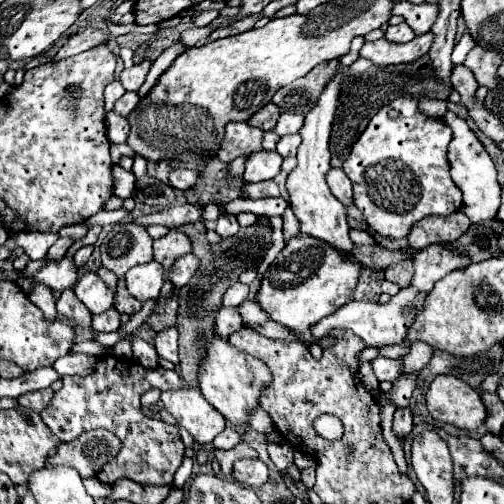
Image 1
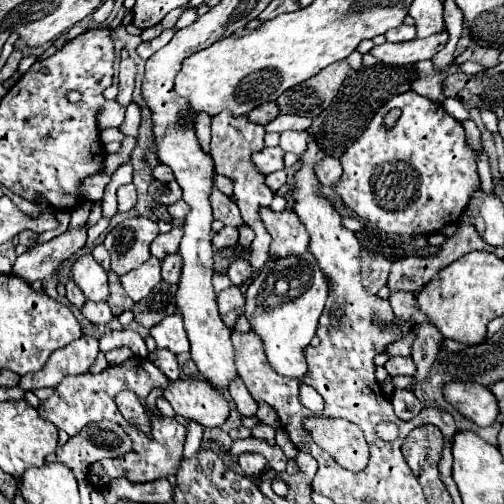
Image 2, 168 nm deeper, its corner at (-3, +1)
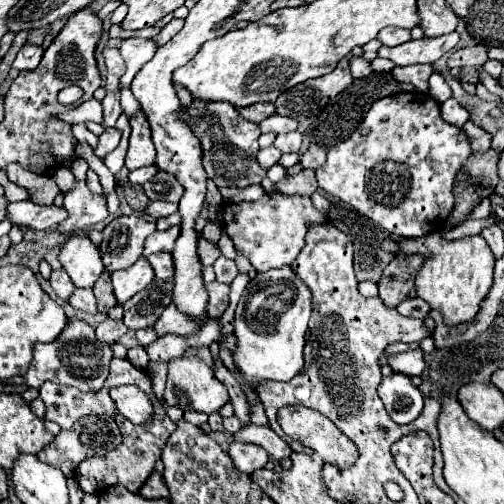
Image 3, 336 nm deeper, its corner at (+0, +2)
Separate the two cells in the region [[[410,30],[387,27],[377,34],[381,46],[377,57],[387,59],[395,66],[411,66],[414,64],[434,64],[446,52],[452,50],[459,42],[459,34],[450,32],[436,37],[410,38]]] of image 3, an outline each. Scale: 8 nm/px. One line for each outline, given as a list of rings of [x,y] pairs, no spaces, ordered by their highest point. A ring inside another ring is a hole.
[[[387,27],[380,30],[377,37],[384,46],[396,47],[399,44],[404,44],[408,42],[408,40],[411,40],[410,35],[411,33],[408,29]]]
[[[450,32],[436,37],[411,39],[396,47],[381,46],[377,57],[387,59],[395,66],[411,66],[414,64],[434,64],[446,52],[452,50],[459,42],[459,34]]]

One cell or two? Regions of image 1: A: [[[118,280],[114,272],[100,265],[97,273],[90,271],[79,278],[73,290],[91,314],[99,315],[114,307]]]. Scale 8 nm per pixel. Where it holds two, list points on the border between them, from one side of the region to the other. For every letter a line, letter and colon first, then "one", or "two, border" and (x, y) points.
A: two, border (97, 272), (99, 278), (115, 292)

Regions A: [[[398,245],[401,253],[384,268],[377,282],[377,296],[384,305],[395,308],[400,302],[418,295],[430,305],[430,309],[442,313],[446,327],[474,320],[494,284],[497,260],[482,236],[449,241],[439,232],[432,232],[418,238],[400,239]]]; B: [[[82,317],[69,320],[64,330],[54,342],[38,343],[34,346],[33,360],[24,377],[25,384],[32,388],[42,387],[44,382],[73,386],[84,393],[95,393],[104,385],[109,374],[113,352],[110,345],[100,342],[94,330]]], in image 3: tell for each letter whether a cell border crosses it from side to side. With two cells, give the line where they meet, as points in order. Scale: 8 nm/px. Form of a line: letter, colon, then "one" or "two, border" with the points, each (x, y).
A: two, border (401, 253), (419, 252), (425, 257), (425, 262), (418, 269), (414, 279), (416, 294)
B: one

